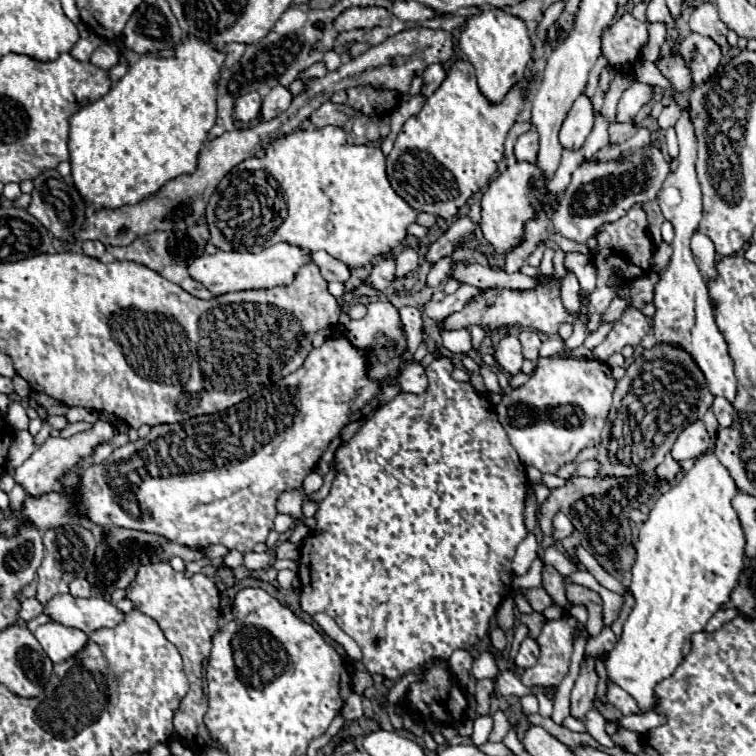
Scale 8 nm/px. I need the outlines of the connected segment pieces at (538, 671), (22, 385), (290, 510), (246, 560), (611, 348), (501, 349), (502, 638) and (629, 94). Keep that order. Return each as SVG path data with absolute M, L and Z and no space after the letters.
M563 615L557 621L547 621L537 637L541 647L541 657L537 665L527 668L521 675L523 685L547 685L557 687L569 669L569 659L573 653L573 629L575 619Z
M15 375L12 379L14 384L14 392L22 398L22 400L27 400L31 389L29 384L19 375Z
M297 487L297 489L291 489L291 491L283 491L279 495L279 499L277 499L277 511L293 515L295 519L303 517L301 505L303 505L303 487Z
M245 553L243 555L243 565L249 571L261 571L271 565L271 555L269 553Z
M627 309L627 313L623 313L623 317L615 321L615 327L609 331L605 341L593 349L593 357L605 363L609 355L621 351L625 345L637 347L647 333L649 333L647 317L641 311L635 313L635 309Z
M509 333L505 335L499 345L495 347L493 357L497 359L497 363L511 375L521 373L521 363L523 363L523 355L521 355L521 345L519 345L519 337L517 333Z
M493 627L491 633L489 633L489 637L491 637L491 643L493 643L493 647L495 647L497 651L503 651L503 649L505 649L505 645L507 645L507 635L505 635L505 631L503 631L501 627Z
M635 81L631 87L625 89L625 93L619 99L617 105L617 121L633 121L633 117L639 113L639 109L653 99L653 87Z

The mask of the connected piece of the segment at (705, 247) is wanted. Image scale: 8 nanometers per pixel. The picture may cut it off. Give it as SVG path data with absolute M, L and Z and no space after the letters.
M695 233L695 237L691 239L691 251L695 255L695 261L701 269L701 273L707 277L707 279L715 279L717 277L717 269L715 269L715 247L713 247L713 241L709 237L703 237L701 233Z

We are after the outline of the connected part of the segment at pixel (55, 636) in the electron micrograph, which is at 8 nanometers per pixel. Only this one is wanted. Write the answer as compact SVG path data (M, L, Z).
M47 623L35 631L37 641L51 657L53 663L61 663L77 655L87 645L87 635L79 629L61 625L61 623Z

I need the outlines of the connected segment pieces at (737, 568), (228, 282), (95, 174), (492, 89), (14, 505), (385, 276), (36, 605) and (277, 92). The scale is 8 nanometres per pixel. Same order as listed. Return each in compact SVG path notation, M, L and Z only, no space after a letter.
M705 451L697 457L695 465L685 473L685 477L655 501L649 519L639 529L635 543L637 557L631 569L633 577L629 585L635 597L635 607L623 625L623 635L615 649L605 655L605 667L609 679L635 697L643 713L651 711L655 705L655 685L663 681L663 677L669 677L691 651L691 633L705 629L707 621L725 601L729 601L729 593L737 585L745 559L745 535L731 505L735 493L737 487L729 469L721 465L713 451Z
M287 241L271 245L259 253L235 253L235 251L217 251L215 255L201 255L189 265L189 273L195 281L207 287L213 295L223 295L229 291L245 289L271 289L287 287L295 279L295 273L311 261L311 253L303 247L291 245Z
M187 35L183 45L177 45L171 57L157 57L153 53L141 55L141 59L127 69L127 73L103 99L85 105L77 115L71 117L71 175L87 205L95 205L99 209L129 205L149 197L151 193L157 193L165 181L195 171L199 149L215 123L215 83L219 79L223 61L225 51L217 51L205 41Z
M485 7L481 9L481 13L469 15L463 27L465 29L459 35L459 47L477 71L481 93L489 101L499 103L505 97L505 93L511 89L511 85L523 79L527 63L531 61L533 45L529 39L529 31L519 17L505 13L503 9L497 7Z
M15 485L15 487L11 489L11 493L9 493L9 499L11 499L9 505L11 505L11 509L19 509L19 505L23 505L25 497L27 497L25 489L23 489L21 485Z
M395 257L379 259L371 271L371 277L369 277L371 285L379 291L385 291L393 279L395 279Z
M35 597L33 599L23 599L21 601L21 611L19 611L19 621L27 623L27 621L35 619L41 613L43 613L43 605Z
M283 85L273 87L271 93L263 99L263 107L261 107L263 121L283 113L283 109L287 109L291 105L291 101L293 101L293 95L291 95L291 91L287 87L283 87Z

